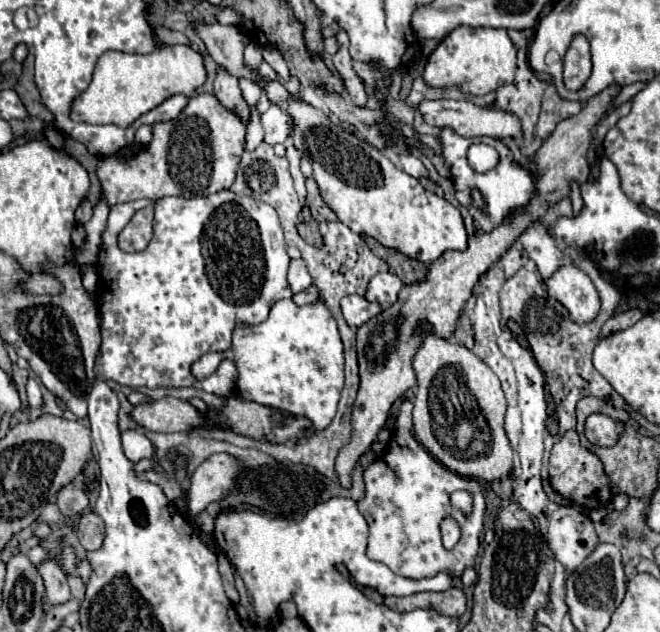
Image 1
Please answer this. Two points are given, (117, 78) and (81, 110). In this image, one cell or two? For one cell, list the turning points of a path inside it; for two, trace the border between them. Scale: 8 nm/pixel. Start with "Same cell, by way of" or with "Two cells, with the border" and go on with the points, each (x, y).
Same cell, by way of (101, 96), (91, 102)

